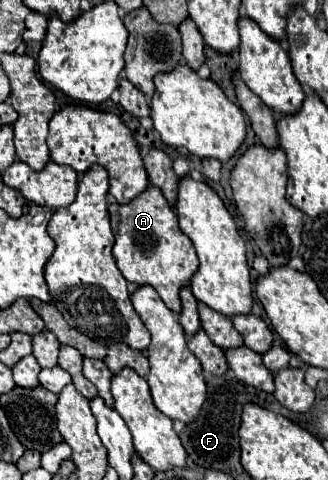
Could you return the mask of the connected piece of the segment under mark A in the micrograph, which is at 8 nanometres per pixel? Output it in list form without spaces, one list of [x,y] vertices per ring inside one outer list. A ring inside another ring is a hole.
[[[151,185],[147,187],[147,191],[143,191],[137,199],[133,199],[127,205],[117,203],[109,205],[109,217],[115,235],[113,255],[123,277],[139,287],[151,285],[159,293],[163,303],[173,313],[179,315],[181,313],[179,291],[191,283],[191,277],[195,275],[199,261],[193,243],[179,229],[177,215],[169,207],[163,193]]]

